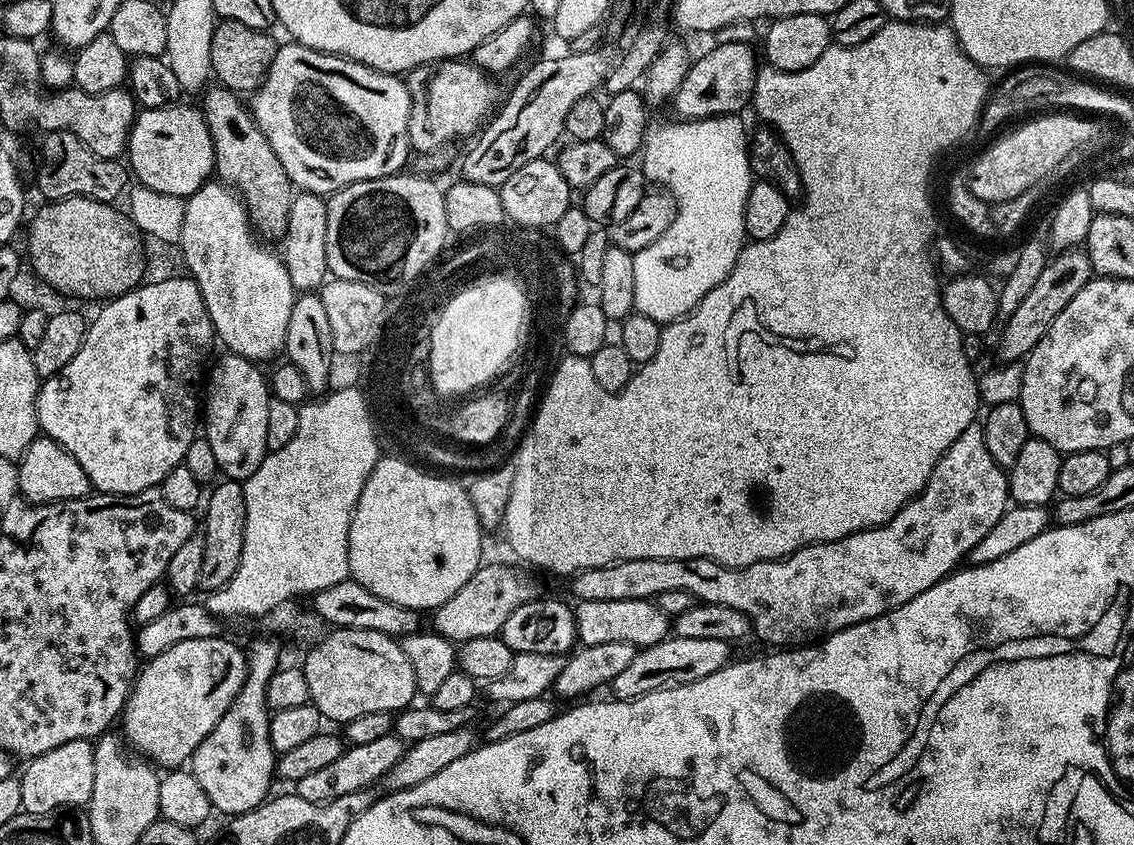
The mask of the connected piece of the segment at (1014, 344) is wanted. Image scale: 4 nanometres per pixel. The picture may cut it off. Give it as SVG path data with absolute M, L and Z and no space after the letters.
M1072 247L1068 251L1055 253L1047 261L1045 269L1038 277L1038 282L1023 293L1024 298L1009 316L1000 336L1000 345L996 348L998 361L1017 363L1021 358L1027 357L1045 336L1054 318L1066 308L1070 299L1082 290L1082 286L1086 286L1093 278L1093 268L1086 251Z

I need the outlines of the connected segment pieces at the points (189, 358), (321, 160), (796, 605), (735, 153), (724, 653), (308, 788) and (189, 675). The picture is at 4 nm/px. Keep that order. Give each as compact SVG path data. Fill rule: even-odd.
M172 274L164 281L144 282L139 288L132 288L126 294L111 297L101 307L105 308L93 320L90 320L88 332L84 336L78 354L70 358L70 362L58 375L47 377L40 385L40 393L36 395L36 417L40 423L40 432L52 440L57 440L66 451L74 454L74 458L78 458L78 466L86 470L86 478L90 478L92 487L97 493L129 496L147 488L157 487L164 481L166 474L170 474L170 470L174 470L182 463L186 454L186 446L190 446L190 442L198 435L198 413L202 408L202 400L199 395L196 397L196 387L199 384L201 387L202 377L209 363L208 355L212 352L212 340L214 344L214 333L212 319L204 305L200 287L197 286L195 280L187 275L184 276Z
M295 42L281 43L276 49L272 65L268 75L264 77L260 87L256 89L250 100L250 111L256 125L262 130L262 134L270 142L274 154L278 154L278 162L282 162L282 170L286 170L288 179L292 181L297 189L305 192L316 193L317 196L327 197L329 194L338 191L340 188L350 186L354 182L363 180L377 180L383 176L395 176L401 171L400 163L404 156L400 152L408 152L410 145L408 143L408 123L410 122L410 106L412 99L408 93L407 83L399 75L391 72L379 72L370 66L366 66L357 60L348 60L344 56L335 56L329 52L319 52L313 48L307 48L304 44Z
M973 422L962 430L962 434L958 434L958 438L954 438L942 458L938 458L921 492L903 504L894 518L879 524L877 528L868 528L865 532L855 532L825 544L810 544L782 560L763 560L745 568L727 568L716 560L706 558L620 560L616 564L586 568L575 573L571 577L572 592L577 601L610 602L652 600L666 594L666 590L686 590L686 594L697 601L742 610L742 614L748 616L755 635L760 635L768 644L776 644L772 646L777 649L791 650L797 646L811 645L817 638L841 632L843 628L860 624L863 620L878 618L910 602L910 598L922 594L922 590L930 590L930 586L949 575L967 557L968 551L986 538L990 526L994 526L994 522L998 522L1009 507L1010 493L1005 469L994 462L994 458L990 458L990 450L986 450L983 423Z
M735 115L708 116L705 120L677 119L675 123L651 129L642 145L642 167L645 177L676 201L676 217L662 238L635 253L633 258L635 311L646 314L646 318L654 318L662 326L673 320L683 320L698 306L701 298L732 273L734 262L746 243L746 194L754 182L748 161L750 136L747 131L744 133L740 118Z
M675 634L669 635L667 640L660 640L649 648L636 651L630 666L625 666L618 678L612 680L611 695L617 700L633 700L663 688L698 682L698 678L706 678L726 667L733 659L732 651L733 645L727 644L722 638L682 638Z
M395 734L377 738L375 742L365 742L362 746L345 747L344 752L335 762L320 767L315 774L295 781L295 795L306 798L306 802L329 804L332 800L342 798L346 794L363 792L371 789L371 784L379 785L399 760L404 757L405 743Z
M218 635L178 642L178 646L170 646L170 650L151 657L145 663L148 665L139 669L122 713L122 736L133 753L164 770L176 770L191 761L198 746L207 738L210 730L218 726L222 714L226 714L230 702L234 702L248 673L245 649L239 648L232 640L224 639L223 635Z

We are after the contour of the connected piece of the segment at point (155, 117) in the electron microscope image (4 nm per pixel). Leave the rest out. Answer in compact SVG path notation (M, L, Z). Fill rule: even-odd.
M184 103L137 111L136 121L128 132L126 149L131 175L135 179L137 176L143 187L181 198L192 196L201 186L209 183L216 166L214 146L203 111Z

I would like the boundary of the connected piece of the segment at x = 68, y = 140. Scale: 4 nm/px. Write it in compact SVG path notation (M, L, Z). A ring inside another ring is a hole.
M45 132L42 139L44 141L40 144L40 169L36 172L36 188L44 195L45 201L65 200L67 196L85 196L91 200L116 202L120 195L120 199L125 195L130 172L119 159L98 158L98 154L91 152L73 132Z

